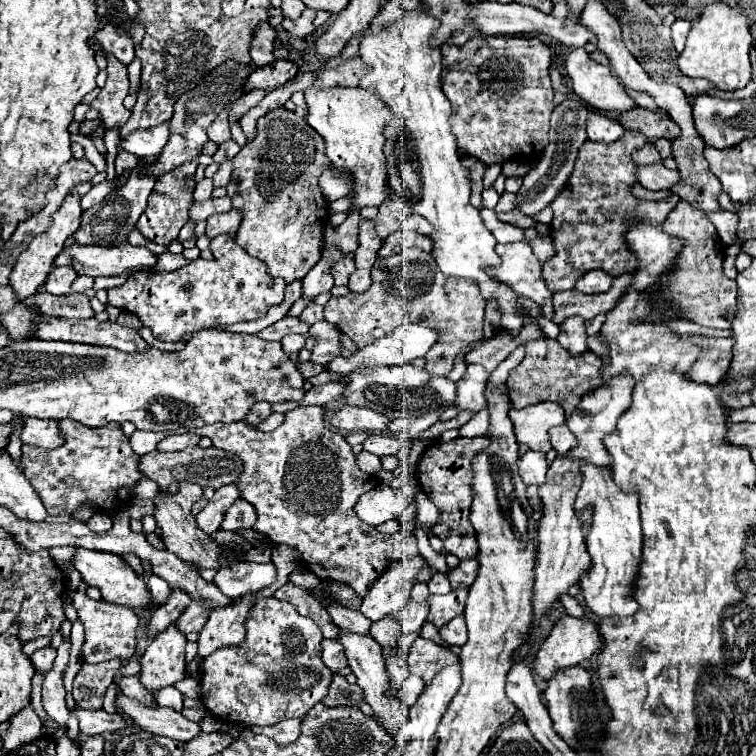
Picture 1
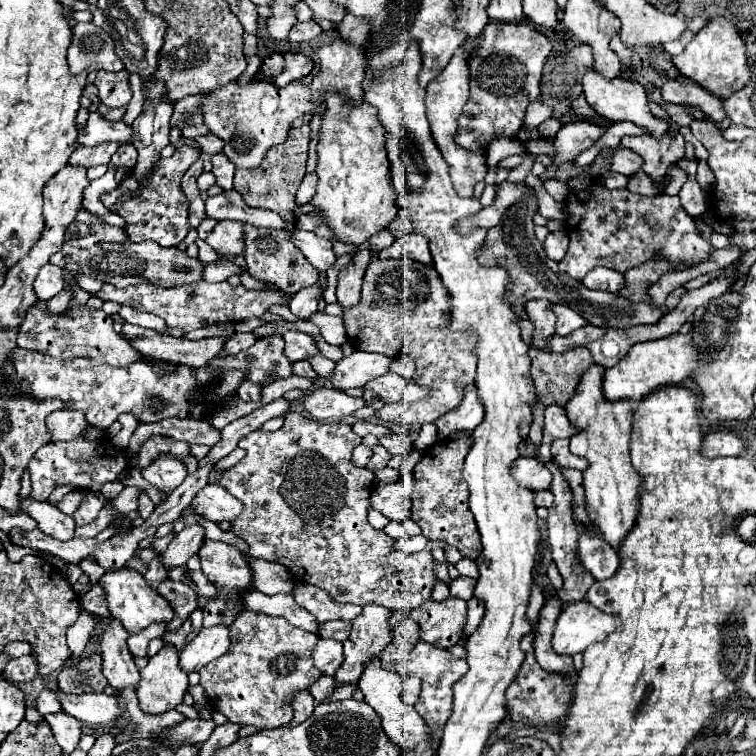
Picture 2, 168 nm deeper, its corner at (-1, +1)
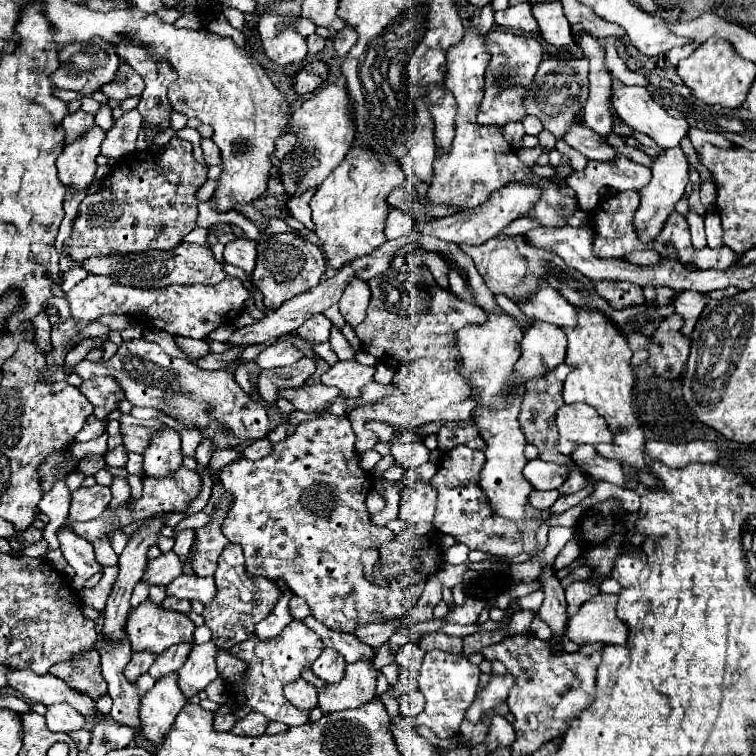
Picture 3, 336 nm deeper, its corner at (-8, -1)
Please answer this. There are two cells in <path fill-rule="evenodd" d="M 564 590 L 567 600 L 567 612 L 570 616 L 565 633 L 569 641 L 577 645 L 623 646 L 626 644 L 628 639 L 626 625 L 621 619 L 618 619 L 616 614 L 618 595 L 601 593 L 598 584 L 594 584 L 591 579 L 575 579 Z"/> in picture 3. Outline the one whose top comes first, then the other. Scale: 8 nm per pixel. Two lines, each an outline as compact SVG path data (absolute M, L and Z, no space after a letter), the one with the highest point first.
M575 579L574 581L571 581L571 584L567 585L564 590L569 616L574 615L574 613L579 610L582 603L589 601L589 599L600 592L598 584L594 584L591 579Z
M599 592L589 601L580 605L579 610L570 616L565 635L577 645L626 644L626 625L616 614L618 595Z

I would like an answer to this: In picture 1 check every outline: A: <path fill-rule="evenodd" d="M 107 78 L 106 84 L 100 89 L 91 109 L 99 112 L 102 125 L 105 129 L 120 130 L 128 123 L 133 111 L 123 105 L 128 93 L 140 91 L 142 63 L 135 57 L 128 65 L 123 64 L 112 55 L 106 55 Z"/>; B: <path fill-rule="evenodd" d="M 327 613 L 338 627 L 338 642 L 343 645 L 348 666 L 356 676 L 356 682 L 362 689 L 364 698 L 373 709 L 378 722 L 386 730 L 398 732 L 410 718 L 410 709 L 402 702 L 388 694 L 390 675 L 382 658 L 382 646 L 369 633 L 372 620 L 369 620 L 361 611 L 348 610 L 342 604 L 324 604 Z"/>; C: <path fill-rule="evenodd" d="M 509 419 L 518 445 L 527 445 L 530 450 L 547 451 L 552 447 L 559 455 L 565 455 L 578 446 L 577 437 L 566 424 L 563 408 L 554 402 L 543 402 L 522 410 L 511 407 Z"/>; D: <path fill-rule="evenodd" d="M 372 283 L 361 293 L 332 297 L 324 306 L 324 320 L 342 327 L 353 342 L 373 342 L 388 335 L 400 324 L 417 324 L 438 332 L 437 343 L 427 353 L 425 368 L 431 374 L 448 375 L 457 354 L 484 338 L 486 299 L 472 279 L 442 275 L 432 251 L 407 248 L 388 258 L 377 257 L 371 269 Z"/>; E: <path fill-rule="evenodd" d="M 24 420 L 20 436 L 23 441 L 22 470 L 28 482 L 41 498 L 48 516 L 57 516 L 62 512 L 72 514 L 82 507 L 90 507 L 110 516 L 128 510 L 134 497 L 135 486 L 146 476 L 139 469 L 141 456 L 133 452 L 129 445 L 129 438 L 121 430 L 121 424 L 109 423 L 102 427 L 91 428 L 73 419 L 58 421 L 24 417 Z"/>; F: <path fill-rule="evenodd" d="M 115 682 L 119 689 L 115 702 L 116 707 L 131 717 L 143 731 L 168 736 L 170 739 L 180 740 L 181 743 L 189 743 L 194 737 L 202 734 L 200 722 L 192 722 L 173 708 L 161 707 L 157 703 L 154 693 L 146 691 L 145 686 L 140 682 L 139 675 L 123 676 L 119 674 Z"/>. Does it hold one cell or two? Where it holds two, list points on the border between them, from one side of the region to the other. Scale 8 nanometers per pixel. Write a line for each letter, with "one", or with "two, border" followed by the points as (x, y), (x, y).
A: two, border (127, 65), (128, 79), (130, 92)
B: two, border (338, 627), (344, 627), (359, 634), (368, 634)
C: two, border (565, 423), (554, 425), (547, 432), (548, 444), (550, 446)
D: one
E: two, border (58, 421), (59, 434), (63, 440), (56, 447), (45, 449), (37, 445), (23, 444)
F: two, border (119, 692), (149, 707), (160, 705)

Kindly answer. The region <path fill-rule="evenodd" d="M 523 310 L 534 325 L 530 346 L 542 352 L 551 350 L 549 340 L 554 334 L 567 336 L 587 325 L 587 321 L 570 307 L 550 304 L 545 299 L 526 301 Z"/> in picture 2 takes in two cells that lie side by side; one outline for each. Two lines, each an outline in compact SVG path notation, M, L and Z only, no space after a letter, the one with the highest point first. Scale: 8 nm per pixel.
M534 299L526 301L523 310L534 325L531 348L549 352L551 350L549 340L556 334L556 314L552 311L552 304L545 299Z
M552 304L552 311L556 314L555 331L557 335L567 336L579 327L587 325L587 321L570 307Z

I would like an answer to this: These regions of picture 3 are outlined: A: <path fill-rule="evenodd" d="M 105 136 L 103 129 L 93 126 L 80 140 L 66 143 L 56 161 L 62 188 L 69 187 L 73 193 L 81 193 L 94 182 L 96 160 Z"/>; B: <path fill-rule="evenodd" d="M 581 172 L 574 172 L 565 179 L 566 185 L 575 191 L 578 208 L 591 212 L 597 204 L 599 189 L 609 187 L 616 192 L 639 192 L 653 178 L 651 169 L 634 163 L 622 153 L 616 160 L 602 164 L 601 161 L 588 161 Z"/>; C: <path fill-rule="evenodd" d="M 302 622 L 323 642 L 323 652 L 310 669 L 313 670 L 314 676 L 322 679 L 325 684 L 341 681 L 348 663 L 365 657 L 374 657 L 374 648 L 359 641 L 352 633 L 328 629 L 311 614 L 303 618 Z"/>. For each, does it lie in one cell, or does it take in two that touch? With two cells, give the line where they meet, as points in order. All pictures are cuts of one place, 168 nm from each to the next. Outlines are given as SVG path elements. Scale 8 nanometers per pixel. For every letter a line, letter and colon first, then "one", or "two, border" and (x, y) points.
A: one
B: one
C: two, border (324, 647), (327, 646), (336, 650), (347, 663)

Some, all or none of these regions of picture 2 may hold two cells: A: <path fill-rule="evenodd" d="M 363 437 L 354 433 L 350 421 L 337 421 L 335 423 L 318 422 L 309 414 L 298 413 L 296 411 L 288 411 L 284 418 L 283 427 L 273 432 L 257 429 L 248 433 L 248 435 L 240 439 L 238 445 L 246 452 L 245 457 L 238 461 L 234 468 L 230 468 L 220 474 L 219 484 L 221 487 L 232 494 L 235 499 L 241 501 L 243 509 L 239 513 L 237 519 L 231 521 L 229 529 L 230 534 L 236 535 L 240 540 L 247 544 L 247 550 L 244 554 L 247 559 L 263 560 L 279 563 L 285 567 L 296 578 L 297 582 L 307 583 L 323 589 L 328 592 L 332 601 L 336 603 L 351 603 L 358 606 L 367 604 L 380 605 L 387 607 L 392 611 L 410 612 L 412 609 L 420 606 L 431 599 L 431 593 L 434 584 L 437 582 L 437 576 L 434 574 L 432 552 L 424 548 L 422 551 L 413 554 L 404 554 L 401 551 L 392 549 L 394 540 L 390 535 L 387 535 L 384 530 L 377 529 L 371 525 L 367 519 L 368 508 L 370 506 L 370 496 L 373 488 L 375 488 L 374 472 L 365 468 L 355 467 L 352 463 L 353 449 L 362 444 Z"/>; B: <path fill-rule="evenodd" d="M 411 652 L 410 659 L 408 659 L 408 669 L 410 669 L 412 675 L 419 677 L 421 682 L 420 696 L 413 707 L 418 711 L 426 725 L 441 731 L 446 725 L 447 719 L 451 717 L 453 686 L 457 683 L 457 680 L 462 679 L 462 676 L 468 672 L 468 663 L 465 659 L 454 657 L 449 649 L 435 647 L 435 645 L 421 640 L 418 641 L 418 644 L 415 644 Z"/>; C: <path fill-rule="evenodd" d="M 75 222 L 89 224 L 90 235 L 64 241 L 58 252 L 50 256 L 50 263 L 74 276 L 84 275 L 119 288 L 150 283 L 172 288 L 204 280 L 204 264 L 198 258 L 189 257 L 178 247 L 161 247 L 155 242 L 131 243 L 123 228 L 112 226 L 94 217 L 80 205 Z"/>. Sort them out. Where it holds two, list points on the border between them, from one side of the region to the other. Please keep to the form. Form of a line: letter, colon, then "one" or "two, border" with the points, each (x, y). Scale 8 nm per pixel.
A: one
B: one
C: one

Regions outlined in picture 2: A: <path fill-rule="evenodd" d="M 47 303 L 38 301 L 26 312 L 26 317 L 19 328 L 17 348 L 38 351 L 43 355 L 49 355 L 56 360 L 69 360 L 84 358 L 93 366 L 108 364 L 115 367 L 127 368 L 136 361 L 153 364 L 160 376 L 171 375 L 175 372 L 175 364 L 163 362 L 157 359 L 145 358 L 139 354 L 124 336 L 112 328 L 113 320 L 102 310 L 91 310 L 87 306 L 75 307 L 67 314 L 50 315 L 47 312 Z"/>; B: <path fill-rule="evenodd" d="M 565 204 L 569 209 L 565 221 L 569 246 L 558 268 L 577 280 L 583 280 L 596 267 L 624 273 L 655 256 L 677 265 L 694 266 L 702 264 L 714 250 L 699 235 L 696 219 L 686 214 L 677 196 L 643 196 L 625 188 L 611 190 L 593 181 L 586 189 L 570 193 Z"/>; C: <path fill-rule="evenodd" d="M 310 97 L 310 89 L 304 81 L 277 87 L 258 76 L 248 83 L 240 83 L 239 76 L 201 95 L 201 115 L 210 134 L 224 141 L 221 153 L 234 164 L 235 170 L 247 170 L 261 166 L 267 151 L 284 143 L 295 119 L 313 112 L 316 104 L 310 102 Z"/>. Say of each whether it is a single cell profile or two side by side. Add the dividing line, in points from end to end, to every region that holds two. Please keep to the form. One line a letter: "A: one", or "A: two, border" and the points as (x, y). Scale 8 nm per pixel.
A: one
B: one
C: one

